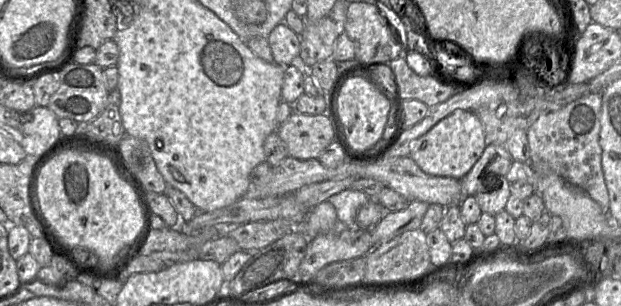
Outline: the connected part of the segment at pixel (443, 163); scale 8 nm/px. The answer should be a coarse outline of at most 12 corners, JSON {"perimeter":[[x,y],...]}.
{"perimeter":[[457,109],[414,140],[429,175],[461,179],[481,157],[484,129]]}

